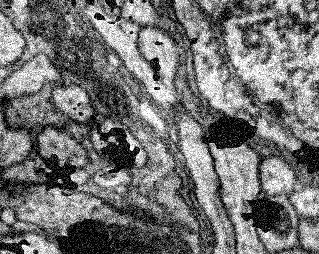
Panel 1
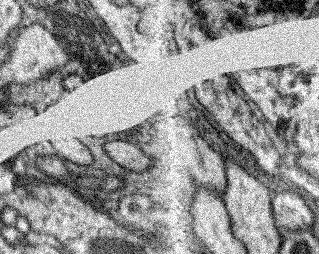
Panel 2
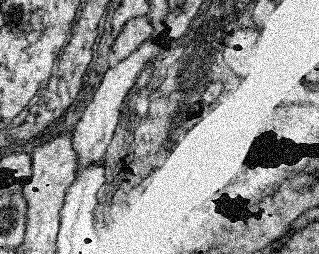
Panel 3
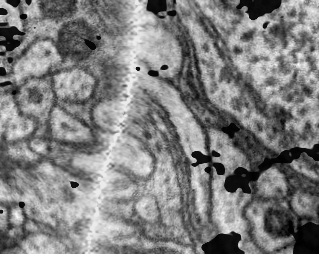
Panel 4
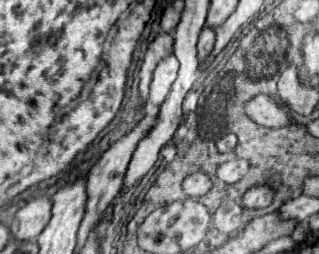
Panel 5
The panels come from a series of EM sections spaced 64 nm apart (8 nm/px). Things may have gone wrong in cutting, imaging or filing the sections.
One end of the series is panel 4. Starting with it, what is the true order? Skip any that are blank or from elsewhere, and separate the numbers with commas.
4, 1, 2, 3, 5

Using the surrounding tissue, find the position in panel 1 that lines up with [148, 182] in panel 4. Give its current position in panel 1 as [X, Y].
[147, 170]

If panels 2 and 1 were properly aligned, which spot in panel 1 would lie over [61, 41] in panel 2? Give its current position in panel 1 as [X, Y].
[63, 66]

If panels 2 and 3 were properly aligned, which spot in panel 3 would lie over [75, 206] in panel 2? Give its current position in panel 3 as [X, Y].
[277, 190]

